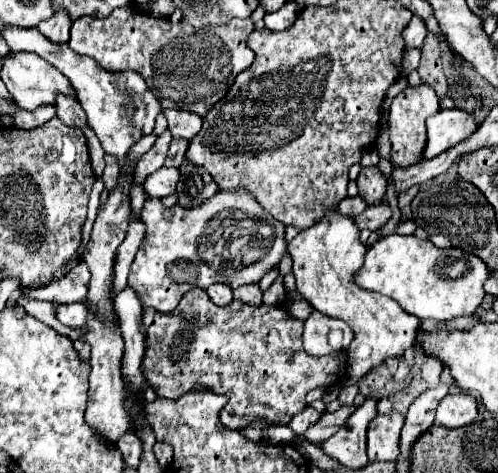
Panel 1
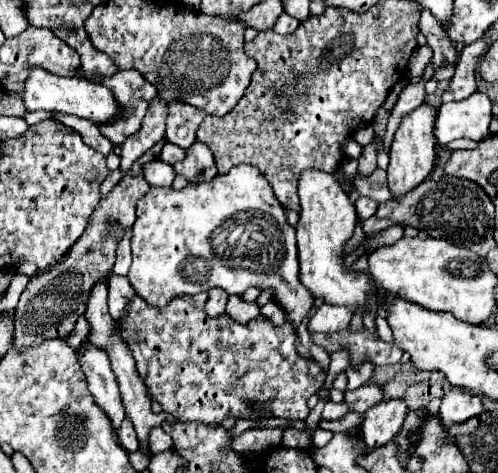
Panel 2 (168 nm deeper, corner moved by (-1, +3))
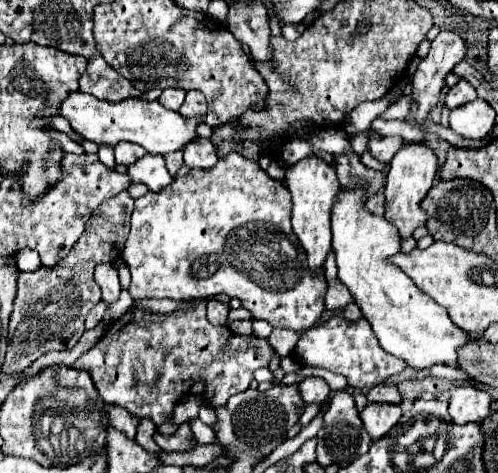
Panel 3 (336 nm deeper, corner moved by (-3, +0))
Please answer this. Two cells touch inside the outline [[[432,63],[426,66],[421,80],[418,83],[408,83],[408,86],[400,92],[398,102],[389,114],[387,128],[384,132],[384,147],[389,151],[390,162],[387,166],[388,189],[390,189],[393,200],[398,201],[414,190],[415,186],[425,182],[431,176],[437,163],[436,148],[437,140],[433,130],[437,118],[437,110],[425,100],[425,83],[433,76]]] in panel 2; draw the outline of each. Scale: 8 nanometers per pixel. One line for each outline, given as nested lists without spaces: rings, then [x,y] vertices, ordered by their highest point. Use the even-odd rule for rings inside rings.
[[[428,63],[426,66],[423,75],[421,76],[421,80],[418,83],[408,83],[408,86],[400,92],[400,96],[398,96],[398,102],[392,108],[392,112],[389,114],[388,122],[386,123],[387,128],[386,132],[384,132],[384,147],[389,150],[390,145],[392,145],[392,141],[394,138],[394,134],[396,134],[396,130],[401,124],[401,118],[407,115],[410,112],[413,112],[415,108],[422,105],[425,102],[426,92],[425,92],[425,83],[430,80],[433,76],[432,63]]]
[[[426,101],[418,106],[413,112],[401,118],[402,122],[394,134],[392,145],[389,147],[390,162],[387,166],[388,189],[390,189],[393,200],[398,201],[414,190],[415,186],[425,182],[431,176],[437,163],[436,148],[437,140],[433,130],[435,129],[435,121],[437,118],[437,110]]]

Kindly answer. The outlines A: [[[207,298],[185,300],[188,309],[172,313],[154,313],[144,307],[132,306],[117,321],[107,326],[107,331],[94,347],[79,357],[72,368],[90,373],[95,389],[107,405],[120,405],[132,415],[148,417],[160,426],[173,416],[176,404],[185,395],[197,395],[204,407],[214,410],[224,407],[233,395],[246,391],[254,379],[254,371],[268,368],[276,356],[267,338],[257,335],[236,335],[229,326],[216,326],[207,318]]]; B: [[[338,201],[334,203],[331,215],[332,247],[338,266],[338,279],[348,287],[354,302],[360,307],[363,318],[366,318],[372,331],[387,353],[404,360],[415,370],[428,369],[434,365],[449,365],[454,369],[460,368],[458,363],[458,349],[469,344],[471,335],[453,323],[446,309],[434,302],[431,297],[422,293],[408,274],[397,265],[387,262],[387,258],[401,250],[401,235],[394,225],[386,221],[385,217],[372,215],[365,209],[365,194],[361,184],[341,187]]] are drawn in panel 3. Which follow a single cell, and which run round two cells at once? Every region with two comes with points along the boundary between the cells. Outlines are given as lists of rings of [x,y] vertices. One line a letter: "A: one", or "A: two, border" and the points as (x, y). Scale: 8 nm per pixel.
A: one
B: one

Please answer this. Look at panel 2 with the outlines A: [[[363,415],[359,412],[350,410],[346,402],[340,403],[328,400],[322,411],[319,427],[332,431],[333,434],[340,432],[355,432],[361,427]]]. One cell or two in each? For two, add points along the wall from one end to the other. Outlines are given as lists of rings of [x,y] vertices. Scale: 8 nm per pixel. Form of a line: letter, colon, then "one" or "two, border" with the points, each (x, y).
A: two, border (349, 409), (339, 419), (321, 419)

